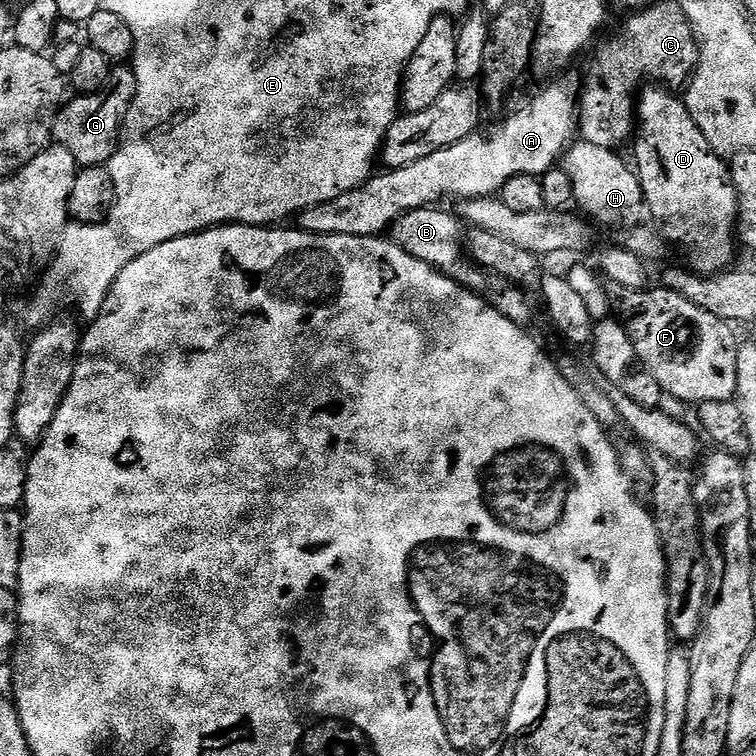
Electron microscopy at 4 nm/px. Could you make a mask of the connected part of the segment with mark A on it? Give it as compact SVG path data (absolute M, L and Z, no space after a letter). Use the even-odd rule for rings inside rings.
M562 74L553 79L556 80L553 84L546 85L544 92L538 93L525 108L518 109L493 136L467 136L462 138L462 142L454 142L454 146L446 150L438 150L410 166L402 166L402 170L384 170L381 171L381 176L380 173L373 174L362 186L334 198L331 202L322 202L322 206L307 208L298 216L300 231L319 236L380 236L387 233L408 212L439 205L443 196L453 196L453 201L456 202L473 200L479 196L496 196L501 186L510 182L510 178L543 176L551 168L557 167L558 161L578 136L578 105L582 80L581 77L568 75Z

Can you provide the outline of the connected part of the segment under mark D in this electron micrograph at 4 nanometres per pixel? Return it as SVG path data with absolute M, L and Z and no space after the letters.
M644 86L636 102L636 160L634 171L640 177L644 207L653 216L655 227L669 245L677 244L688 255L687 267L701 276L715 276L733 267L732 259L738 249L738 213L740 197L732 185L729 165L722 161L721 153L713 150L706 134L698 130L690 110L675 91L663 86Z

